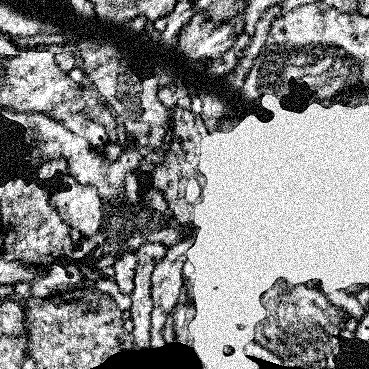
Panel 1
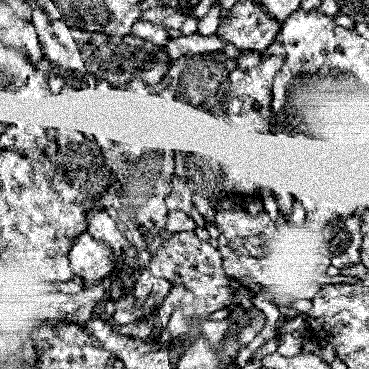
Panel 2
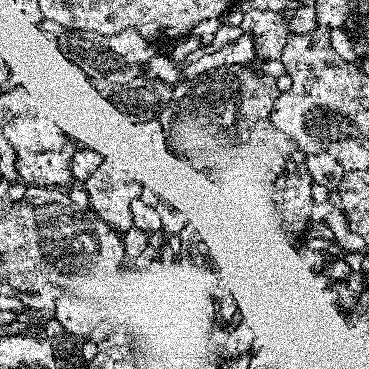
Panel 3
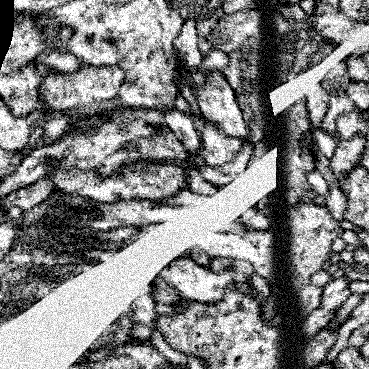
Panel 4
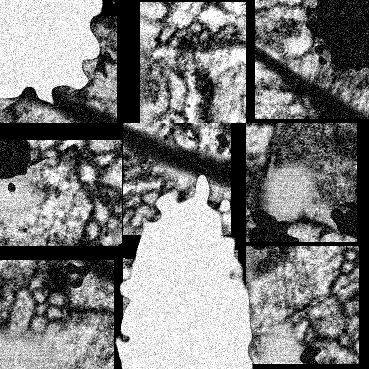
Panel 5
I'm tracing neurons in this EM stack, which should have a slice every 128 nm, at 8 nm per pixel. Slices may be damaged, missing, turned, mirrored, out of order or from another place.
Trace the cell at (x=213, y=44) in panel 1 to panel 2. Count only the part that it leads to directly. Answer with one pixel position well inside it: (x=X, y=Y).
(x=246, y=27)

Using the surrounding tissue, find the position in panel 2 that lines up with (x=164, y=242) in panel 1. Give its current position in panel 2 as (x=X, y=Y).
(x=177, y=329)

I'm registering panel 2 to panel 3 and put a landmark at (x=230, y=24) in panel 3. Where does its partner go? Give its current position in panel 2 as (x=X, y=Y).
(x=229, y=2)

